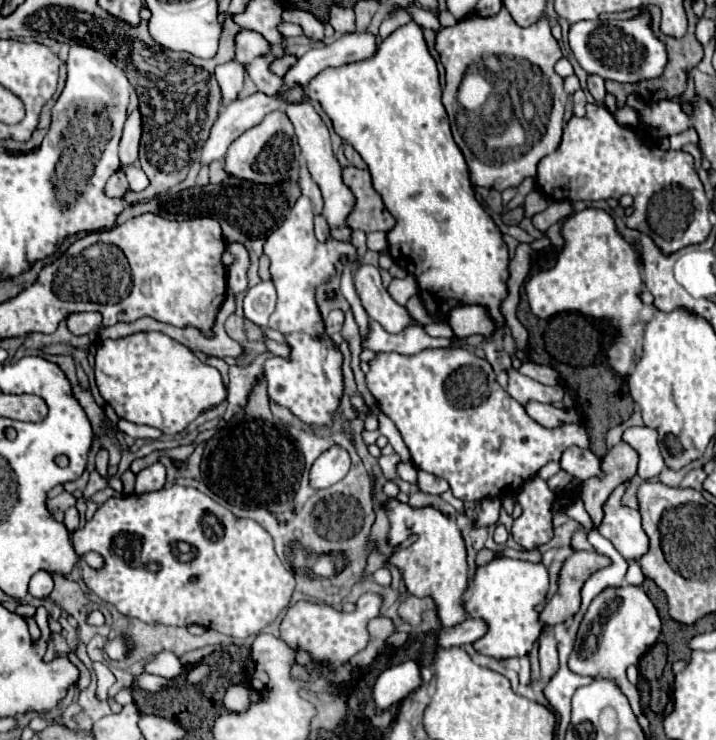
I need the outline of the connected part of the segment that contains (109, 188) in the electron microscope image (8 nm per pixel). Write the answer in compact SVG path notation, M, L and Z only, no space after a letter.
M117 169L117 171L109 177L109 181L107 181L107 185L105 185L105 193L107 193L107 197L123 197L123 195L127 193L127 189L129 189L129 183L127 183L125 171Z

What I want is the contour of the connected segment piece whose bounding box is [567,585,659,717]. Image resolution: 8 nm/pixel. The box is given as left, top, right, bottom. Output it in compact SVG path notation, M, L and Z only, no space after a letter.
M623 585L615 589L605 589L591 601L579 631L577 631L577 641L575 647L569 655L569 669L575 671L577 675L587 675L587 677L603 677L611 679L619 685L623 695L629 699L629 705L635 713L635 717L641 715L639 709L639 693L637 687L631 685L625 677L625 669L629 665L639 663L641 655L657 641L659 637L659 613L643 587L635 585Z

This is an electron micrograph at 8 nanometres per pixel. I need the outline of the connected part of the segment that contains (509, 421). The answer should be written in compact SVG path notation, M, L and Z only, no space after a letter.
M463 347L425 349L413 357L381 351L369 361L369 373L365 377L367 387L381 411L397 425L405 445L411 451L413 463L431 475L447 479L453 495L463 501L505 497L507 493L515 495L517 489L529 477L535 477L543 465L549 461L559 461L567 447L589 447L587 431L579 423L567 423L557 429L547 429L535 423L525 409L495 381L491 363Z

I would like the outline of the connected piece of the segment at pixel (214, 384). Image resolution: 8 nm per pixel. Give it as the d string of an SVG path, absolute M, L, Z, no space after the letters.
M163 333L105 339L95 355L95 381L103 399L121 419L157 427L165 435L185 431L203 409L223 403L227 397L219 371L201 363L193 351Z

